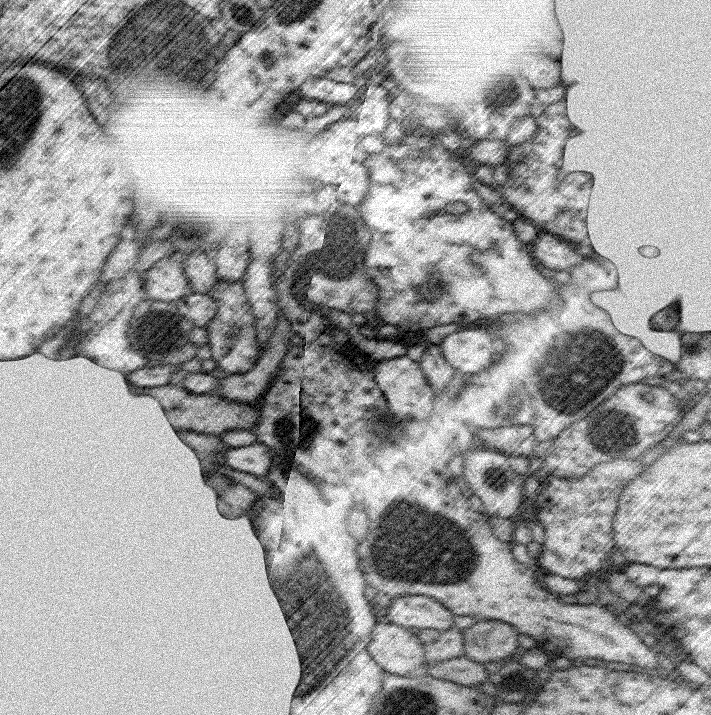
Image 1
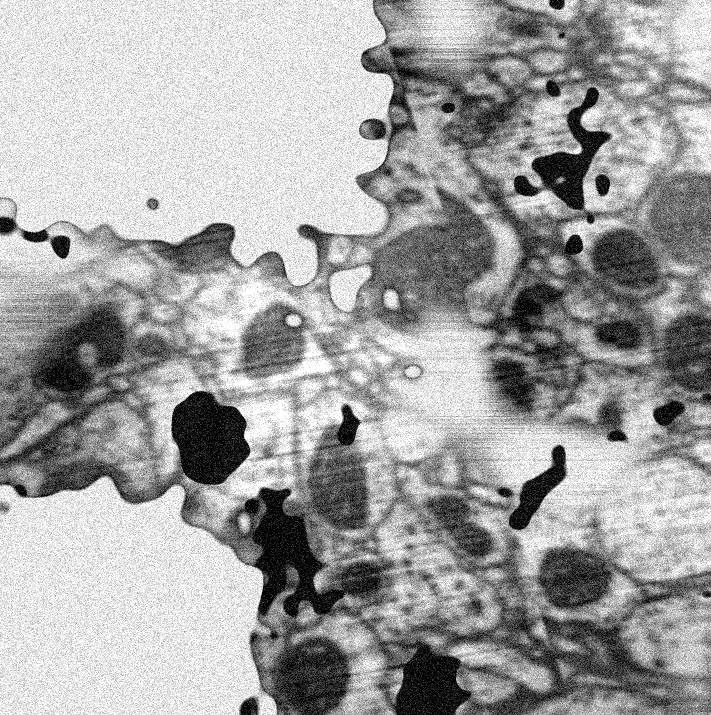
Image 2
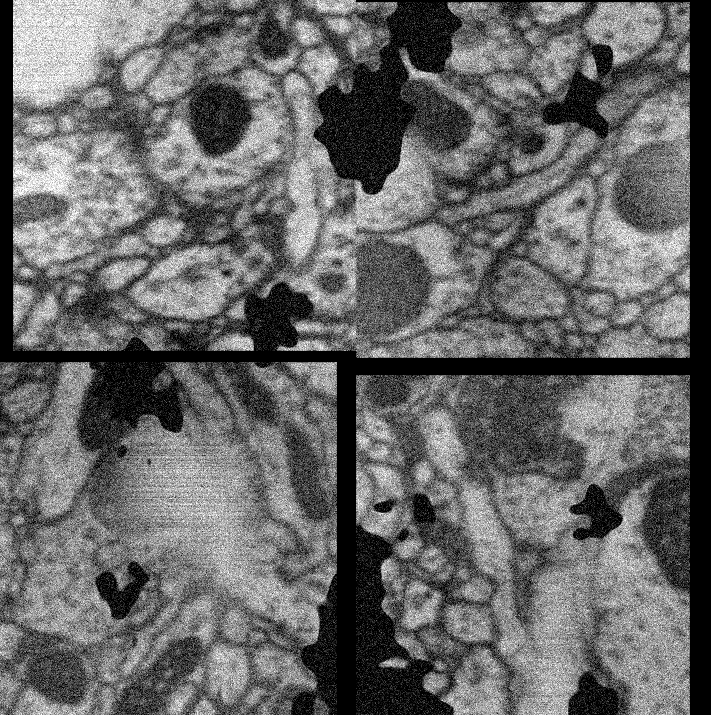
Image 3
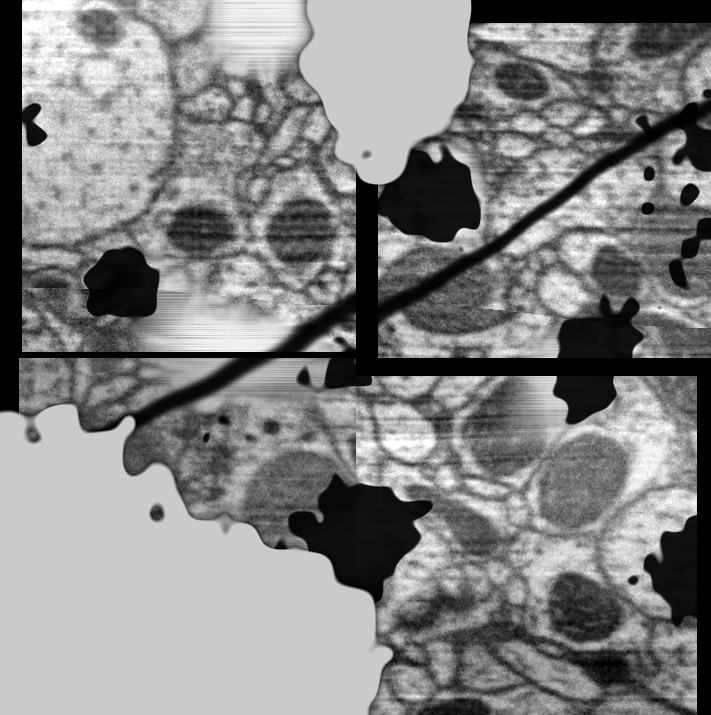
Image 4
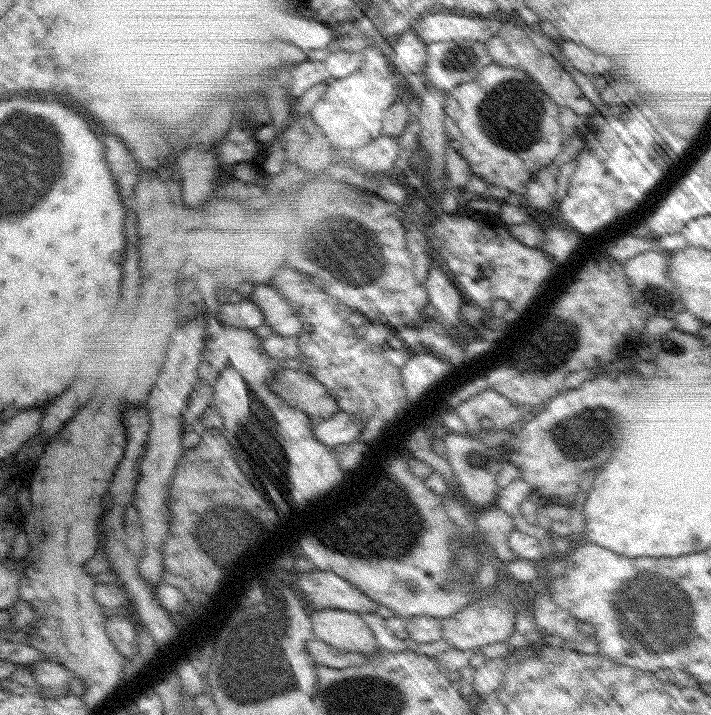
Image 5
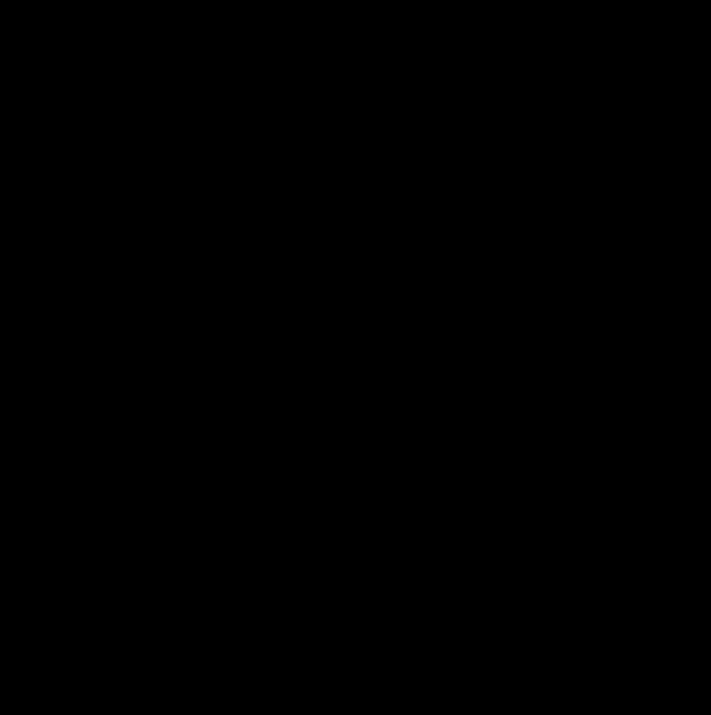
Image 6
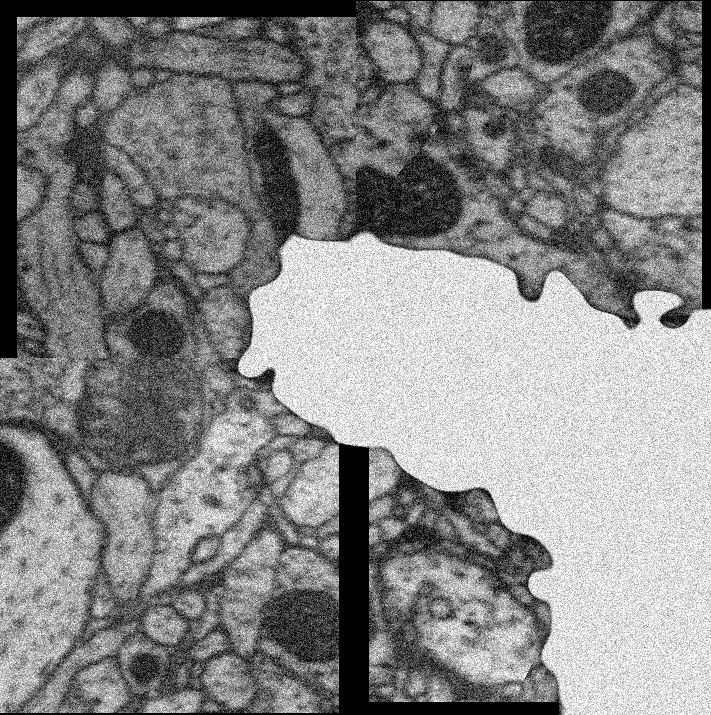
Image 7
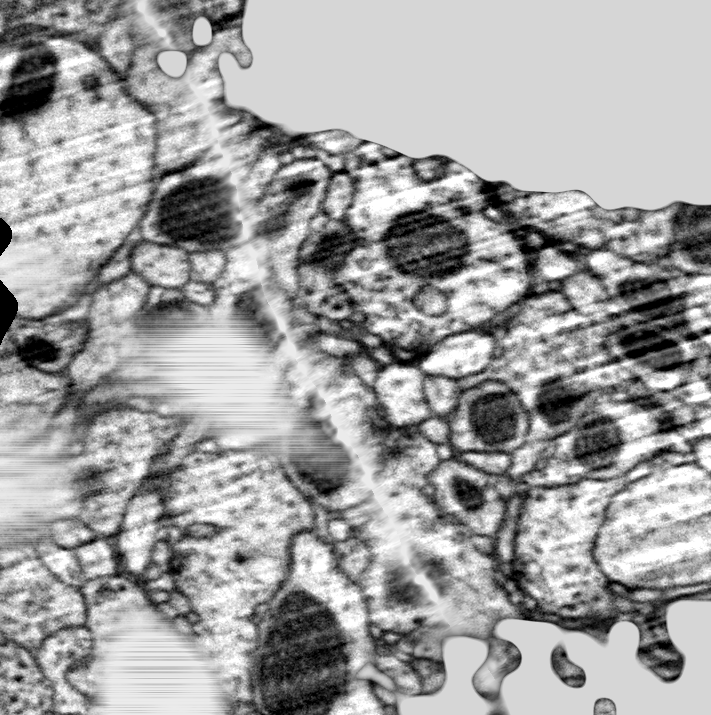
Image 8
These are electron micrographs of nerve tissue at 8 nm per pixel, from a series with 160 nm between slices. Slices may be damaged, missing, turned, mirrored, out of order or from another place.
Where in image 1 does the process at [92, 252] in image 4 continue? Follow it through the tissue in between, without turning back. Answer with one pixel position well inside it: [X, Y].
[164, 282]

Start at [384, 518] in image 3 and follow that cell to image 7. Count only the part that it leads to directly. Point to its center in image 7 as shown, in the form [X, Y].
[249, 580]

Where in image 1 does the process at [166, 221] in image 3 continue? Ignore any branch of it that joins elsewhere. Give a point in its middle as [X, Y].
[550, 251]

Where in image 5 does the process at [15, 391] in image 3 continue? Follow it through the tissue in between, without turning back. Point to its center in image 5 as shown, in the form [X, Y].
[294, 386]

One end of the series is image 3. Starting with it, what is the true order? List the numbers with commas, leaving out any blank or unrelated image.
3, 5, 7, 1, 8, 2, 4

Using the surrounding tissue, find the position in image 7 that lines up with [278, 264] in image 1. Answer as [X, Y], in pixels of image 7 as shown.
[263, 609]

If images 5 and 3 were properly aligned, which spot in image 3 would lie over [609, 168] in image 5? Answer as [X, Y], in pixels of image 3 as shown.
[126, 161]

